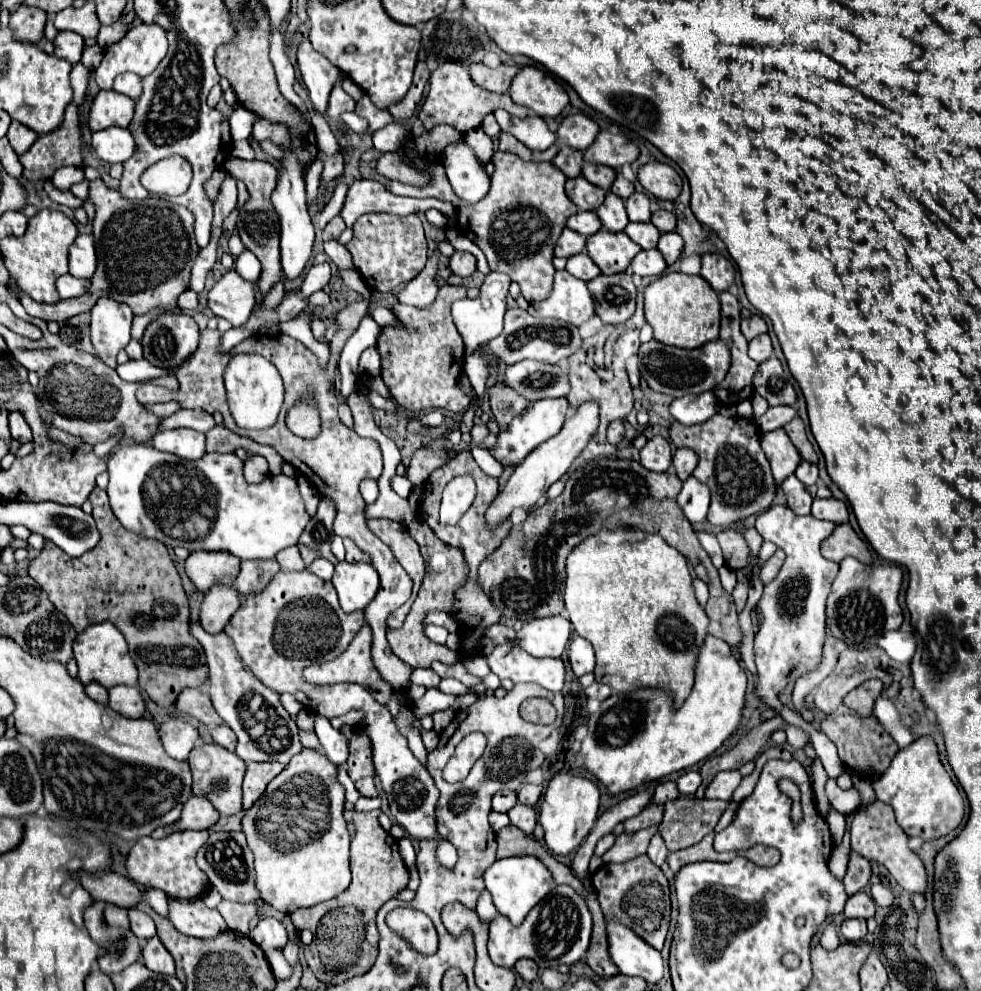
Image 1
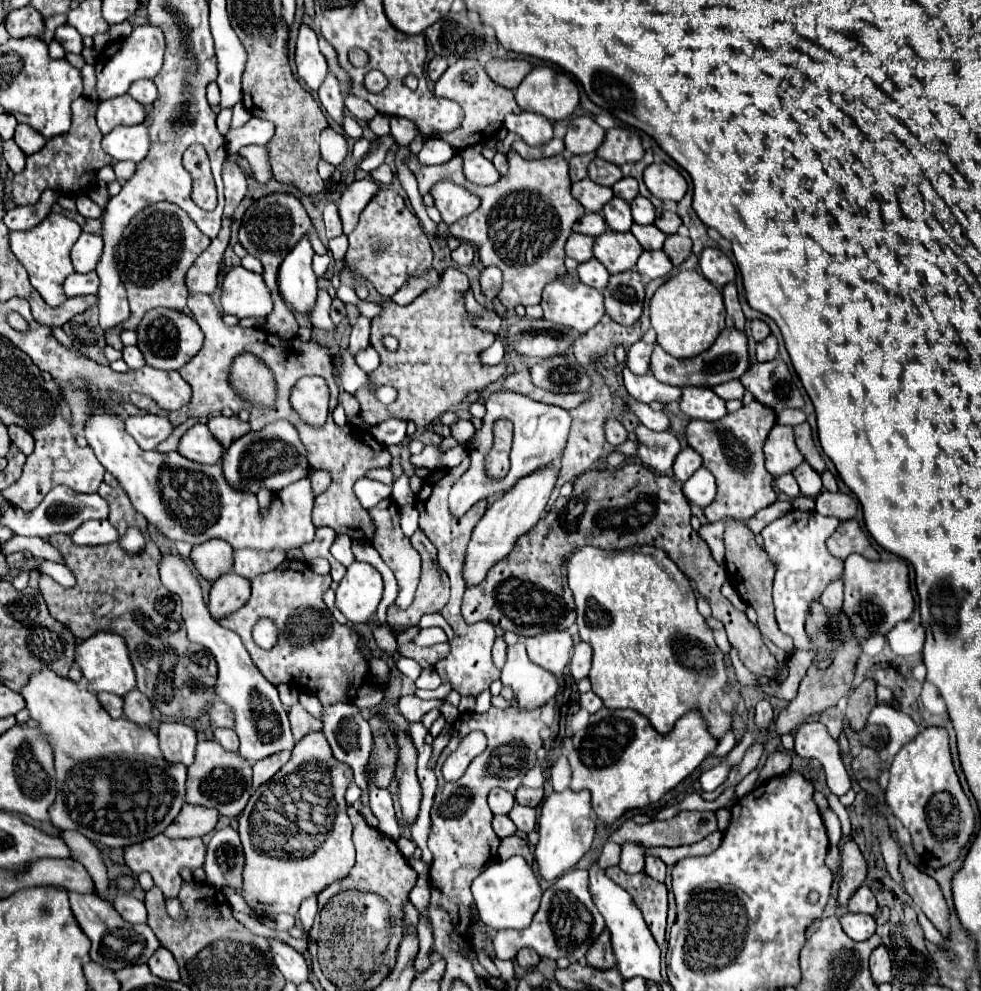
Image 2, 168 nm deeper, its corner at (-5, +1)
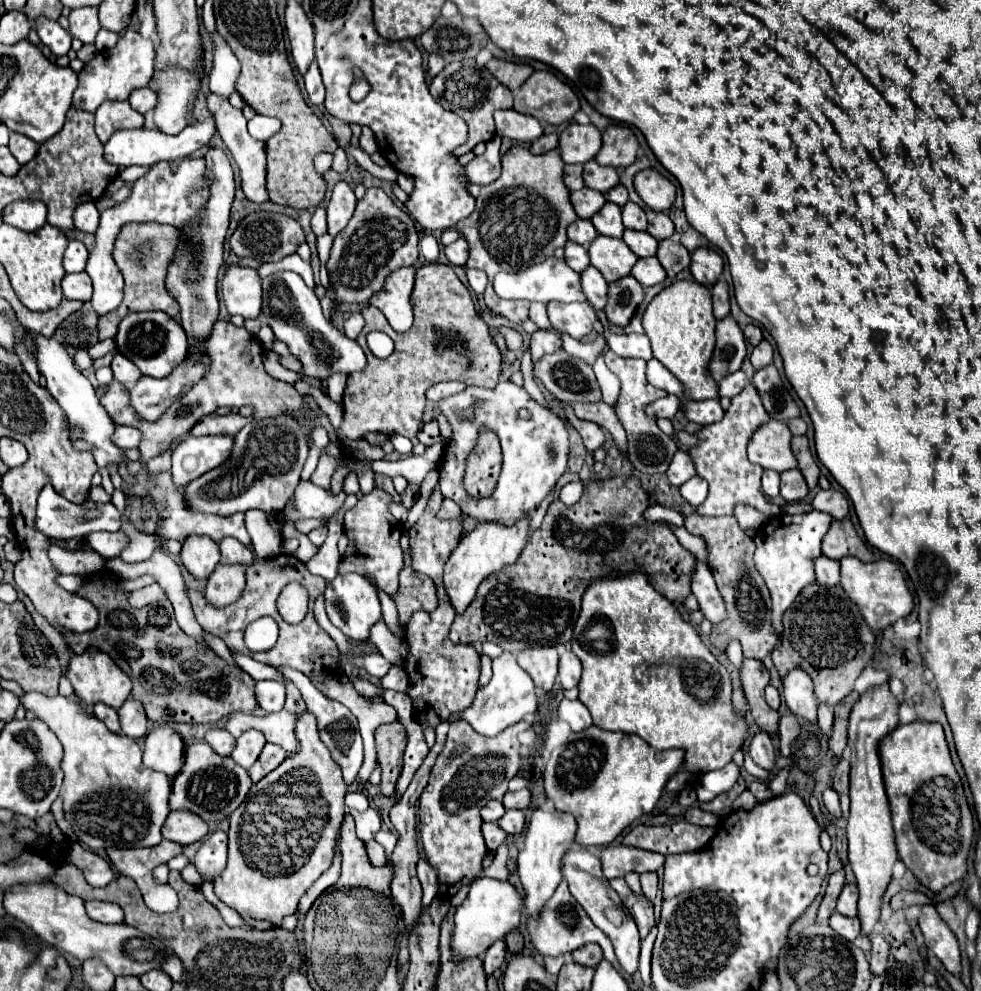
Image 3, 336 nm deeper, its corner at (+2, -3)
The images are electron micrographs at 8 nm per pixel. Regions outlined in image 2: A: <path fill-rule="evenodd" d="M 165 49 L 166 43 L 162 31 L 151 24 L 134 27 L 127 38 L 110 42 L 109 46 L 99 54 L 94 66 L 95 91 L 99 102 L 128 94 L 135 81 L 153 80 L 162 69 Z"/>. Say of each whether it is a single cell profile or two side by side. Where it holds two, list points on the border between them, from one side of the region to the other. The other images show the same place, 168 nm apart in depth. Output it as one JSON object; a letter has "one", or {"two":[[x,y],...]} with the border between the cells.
{"A":"one"}

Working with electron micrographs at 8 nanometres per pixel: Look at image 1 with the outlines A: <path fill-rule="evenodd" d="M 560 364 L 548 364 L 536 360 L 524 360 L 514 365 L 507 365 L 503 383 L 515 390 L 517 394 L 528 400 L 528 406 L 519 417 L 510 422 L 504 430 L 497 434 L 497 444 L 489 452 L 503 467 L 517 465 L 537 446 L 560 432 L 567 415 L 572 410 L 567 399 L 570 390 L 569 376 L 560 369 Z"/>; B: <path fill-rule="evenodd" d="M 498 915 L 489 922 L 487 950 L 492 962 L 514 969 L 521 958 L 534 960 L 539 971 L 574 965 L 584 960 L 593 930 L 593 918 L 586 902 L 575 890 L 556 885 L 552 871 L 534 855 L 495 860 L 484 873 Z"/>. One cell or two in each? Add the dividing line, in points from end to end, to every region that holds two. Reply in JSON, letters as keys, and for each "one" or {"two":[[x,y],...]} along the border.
{"A":{"two":[[566,397],[544,397],[532,400],[529,403]]},"B":{"two":[[557,885],[518,924],[514,924],[505,915],[498,913]]}}

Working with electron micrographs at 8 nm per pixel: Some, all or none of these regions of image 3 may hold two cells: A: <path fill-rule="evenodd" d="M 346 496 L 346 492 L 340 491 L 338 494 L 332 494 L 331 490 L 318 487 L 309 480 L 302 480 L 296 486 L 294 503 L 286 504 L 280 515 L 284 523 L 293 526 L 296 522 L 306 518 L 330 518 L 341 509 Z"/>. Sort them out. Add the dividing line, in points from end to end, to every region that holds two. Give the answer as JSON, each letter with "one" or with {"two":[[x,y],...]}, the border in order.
{"A":"one"}

